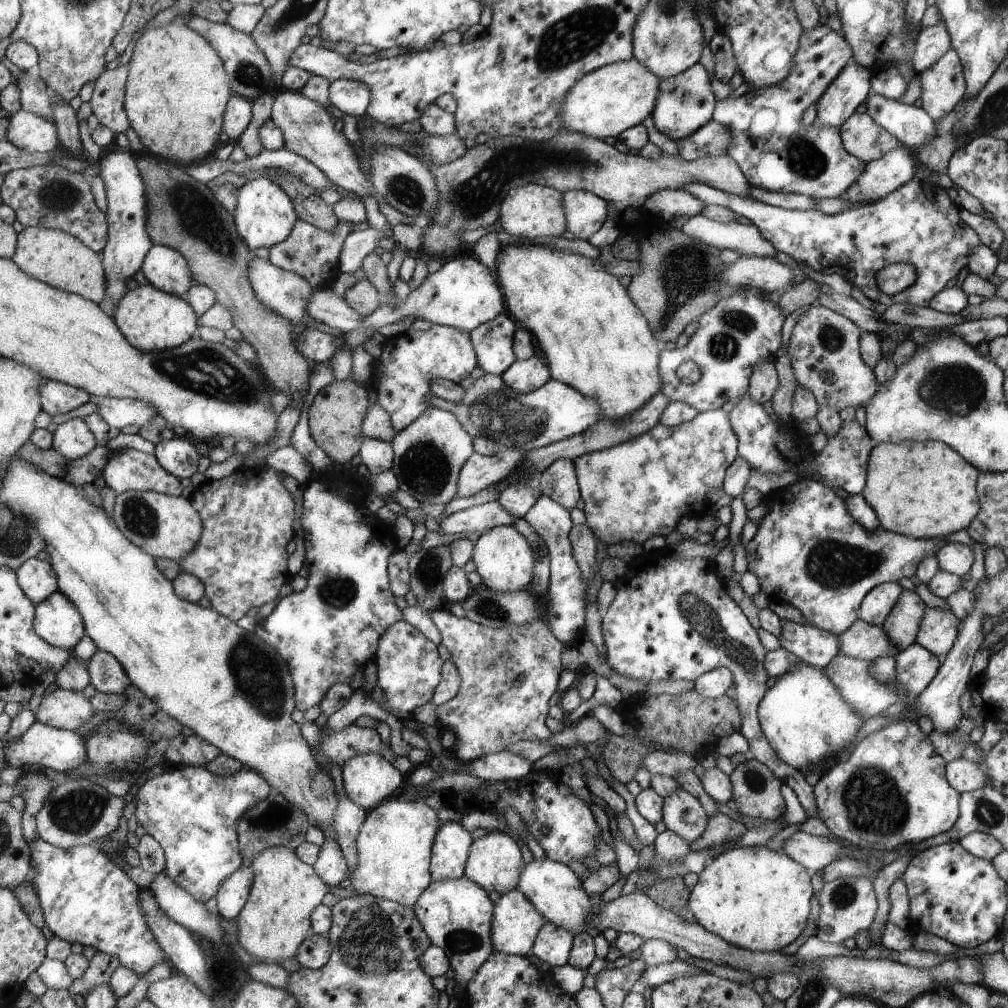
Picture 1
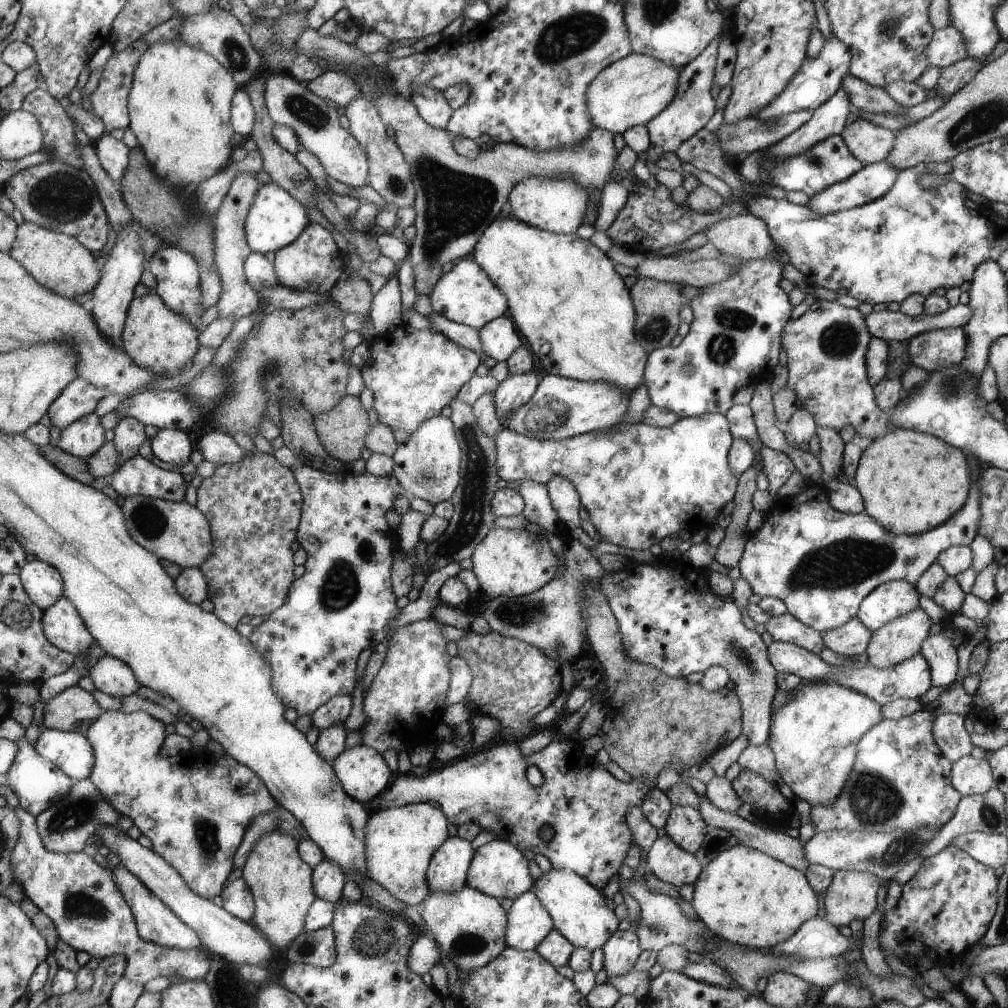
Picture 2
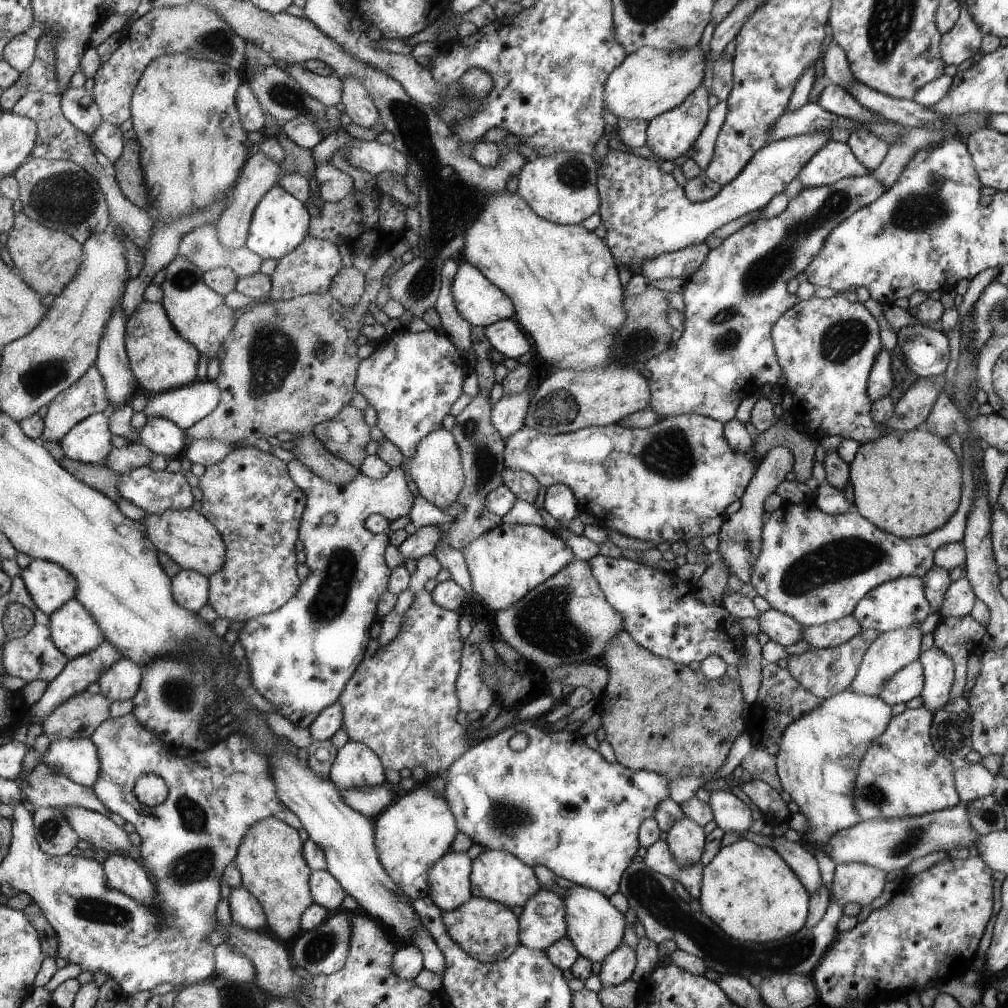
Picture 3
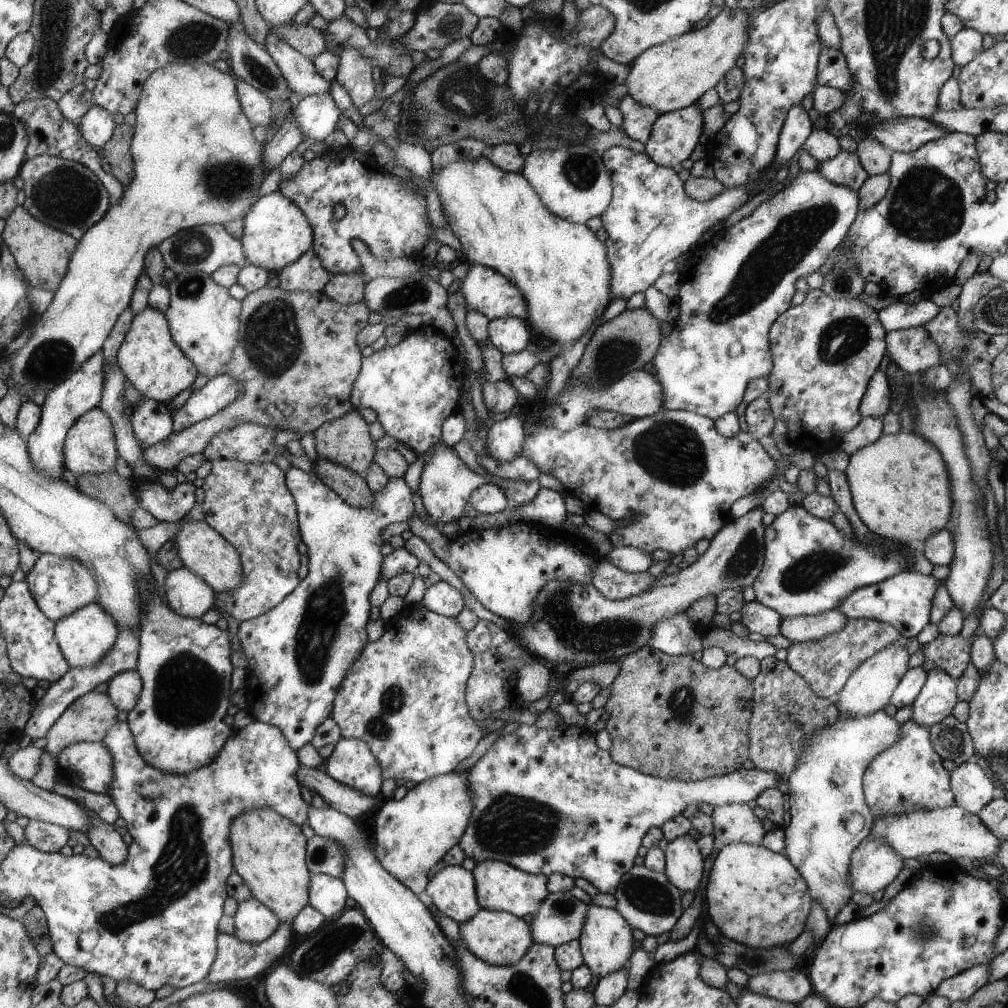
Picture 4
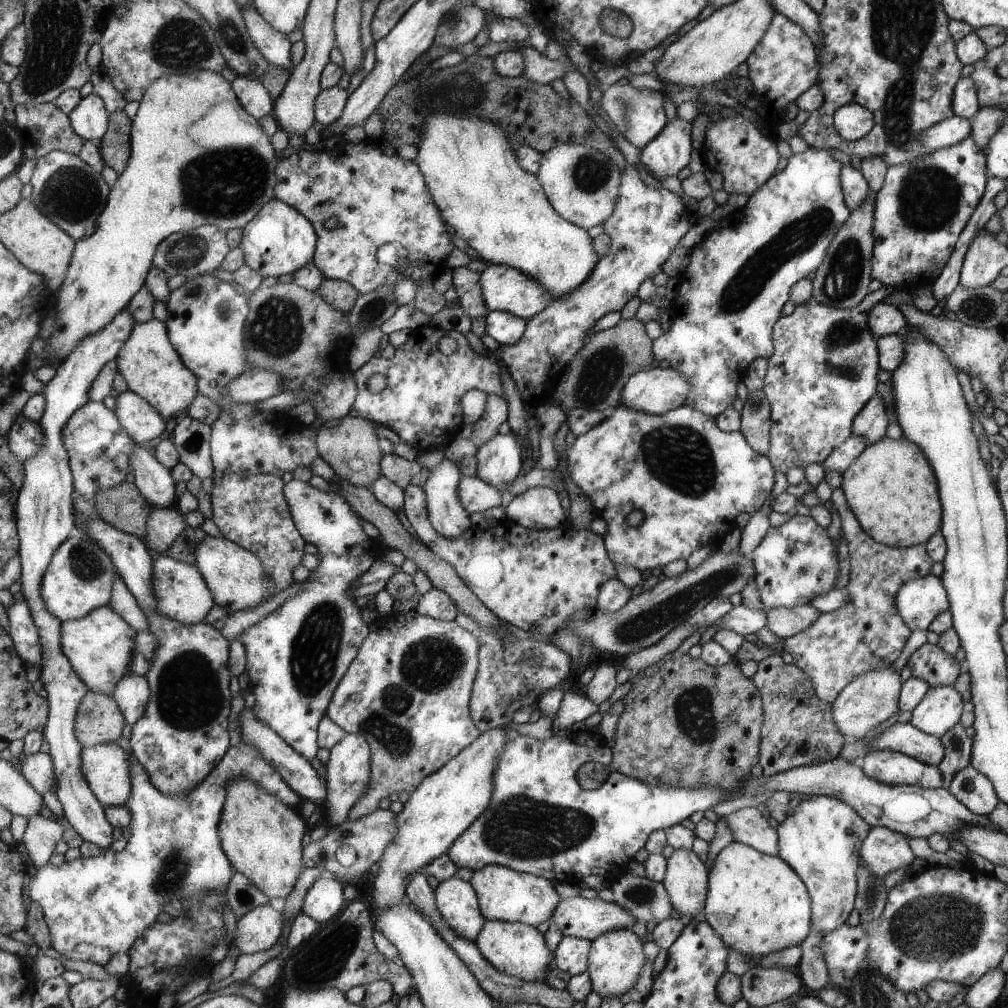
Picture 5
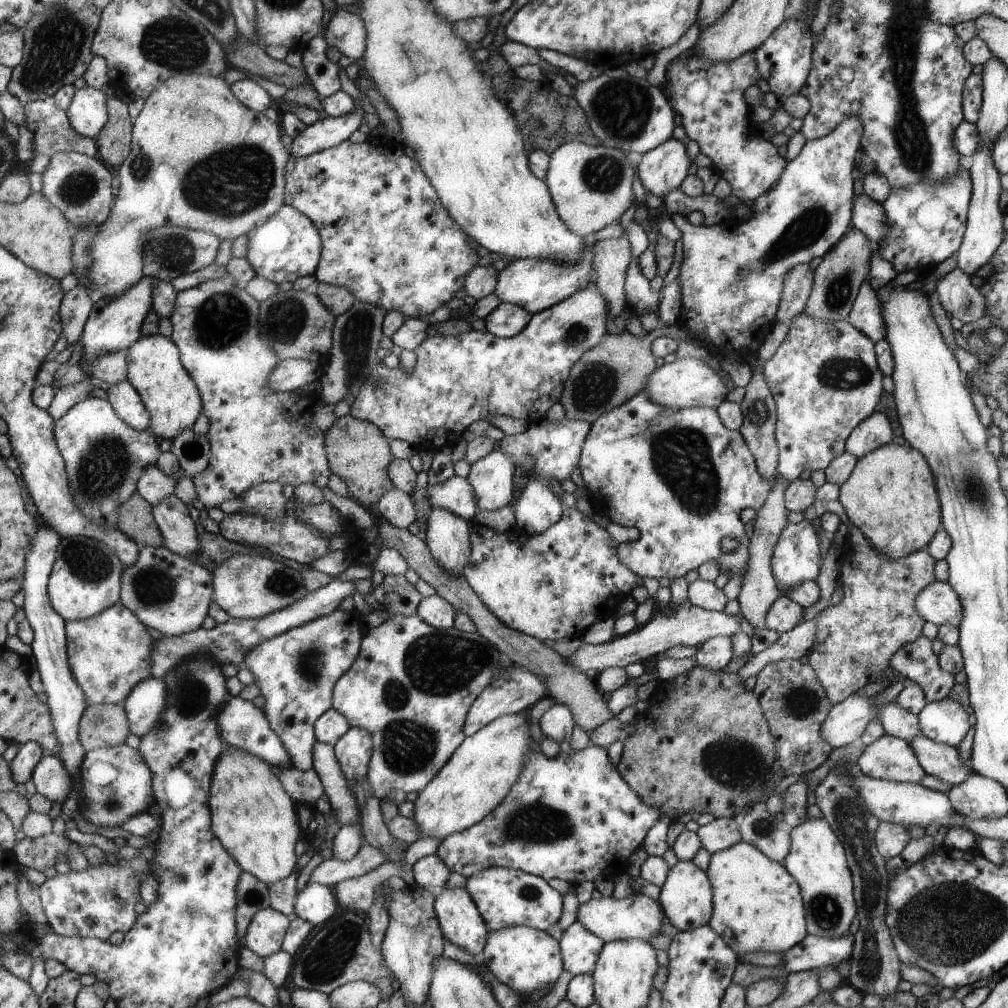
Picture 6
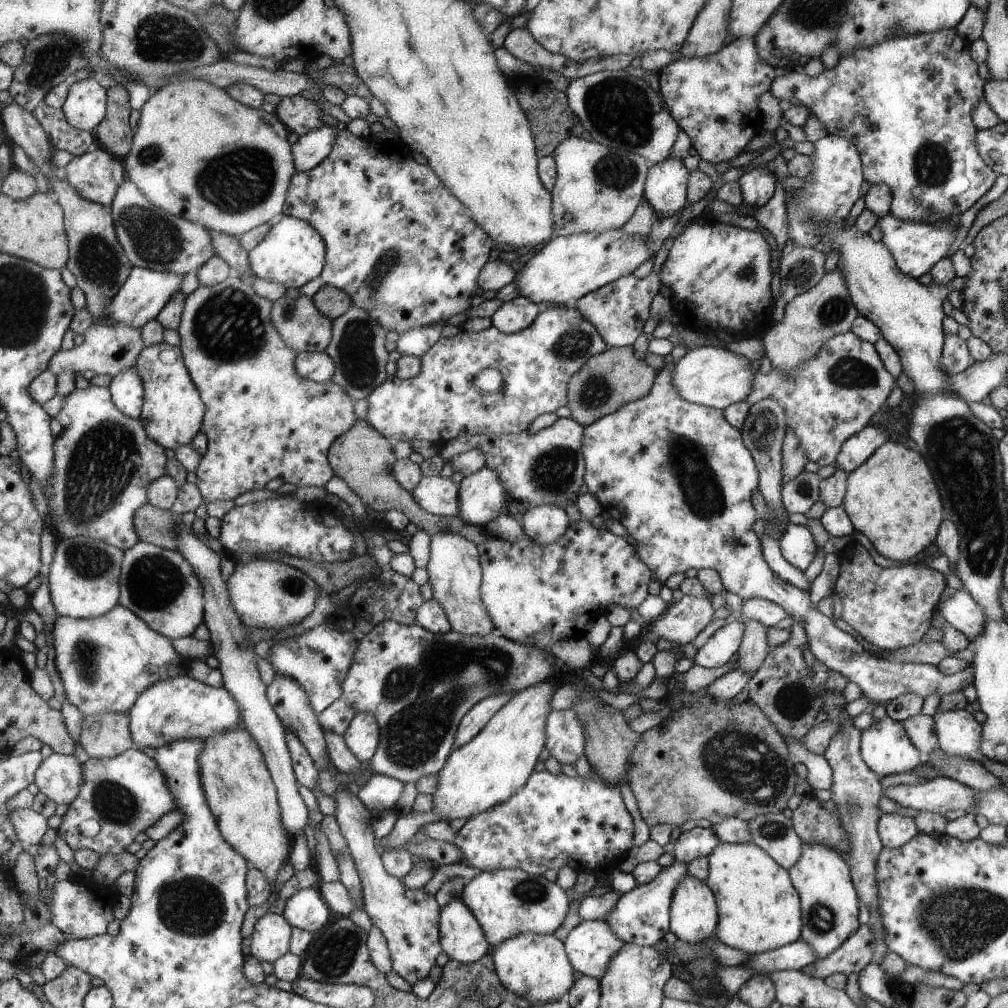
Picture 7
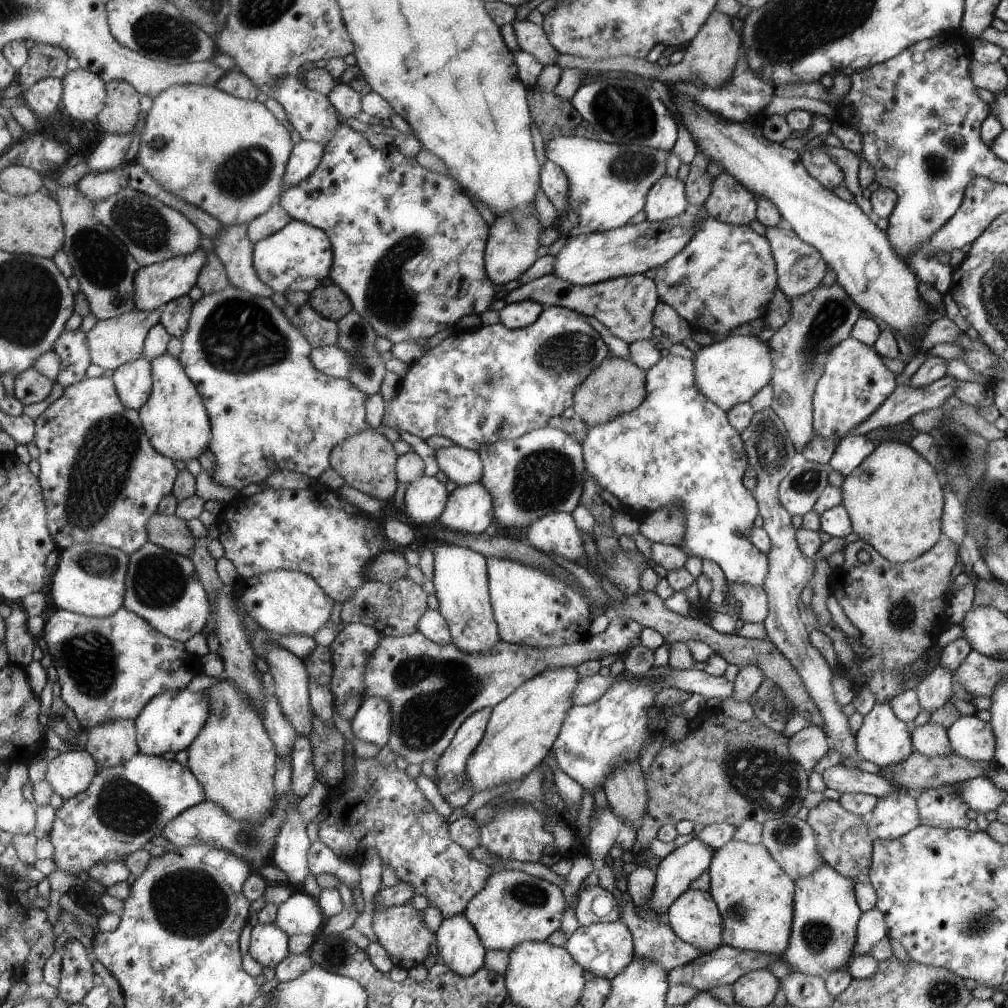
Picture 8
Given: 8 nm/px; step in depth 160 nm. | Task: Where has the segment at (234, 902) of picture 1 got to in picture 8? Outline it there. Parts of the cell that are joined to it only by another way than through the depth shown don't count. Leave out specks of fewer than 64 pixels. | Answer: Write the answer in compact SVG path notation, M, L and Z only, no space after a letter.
M257 923L252 930L249 953L261 966L275 970L290 954L290 938L279 924Z

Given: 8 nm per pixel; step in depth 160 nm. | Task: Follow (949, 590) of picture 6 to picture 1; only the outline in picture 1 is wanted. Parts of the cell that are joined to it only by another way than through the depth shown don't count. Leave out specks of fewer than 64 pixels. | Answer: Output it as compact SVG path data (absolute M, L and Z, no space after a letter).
M897 581L879 583L874 586L873 589L867 591L860 602L857 610L858 619L881 627L882 622L893 610L902 590Z

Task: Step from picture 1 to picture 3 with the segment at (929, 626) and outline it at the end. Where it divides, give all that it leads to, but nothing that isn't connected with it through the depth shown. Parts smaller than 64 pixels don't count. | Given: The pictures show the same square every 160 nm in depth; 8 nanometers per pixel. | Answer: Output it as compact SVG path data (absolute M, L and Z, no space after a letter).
M932 646L921 652L918 661L922 663L925 681L922 684L922 706L932 714L948 702L948 694L954 677L954 664L947 655Z

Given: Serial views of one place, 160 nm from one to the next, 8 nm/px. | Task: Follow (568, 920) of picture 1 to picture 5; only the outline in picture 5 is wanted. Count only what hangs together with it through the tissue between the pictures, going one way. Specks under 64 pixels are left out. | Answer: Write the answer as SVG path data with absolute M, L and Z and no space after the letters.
M613 928L590 941L590 951L587 956L589 965L586 972L590 975L591 987L599 997L624 998L625 992L635 986L635 980L639 978L639 968L645 962L641 946L643 946L641 940L629 928Z

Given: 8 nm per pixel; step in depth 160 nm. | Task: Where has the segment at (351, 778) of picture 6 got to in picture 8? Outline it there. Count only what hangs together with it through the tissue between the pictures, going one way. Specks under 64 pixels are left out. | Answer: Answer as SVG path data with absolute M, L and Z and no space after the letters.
M366 698L350 725L355 738L383 748L388 745L393 728L389 702L383 698Z

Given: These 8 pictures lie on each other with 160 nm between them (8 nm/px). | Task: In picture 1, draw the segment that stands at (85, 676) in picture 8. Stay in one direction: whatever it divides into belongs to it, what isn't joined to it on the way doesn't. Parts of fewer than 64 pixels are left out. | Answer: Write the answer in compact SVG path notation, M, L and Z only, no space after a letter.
M61 591L36 605L35 630L48 643L70 651L87 635L84 616Z

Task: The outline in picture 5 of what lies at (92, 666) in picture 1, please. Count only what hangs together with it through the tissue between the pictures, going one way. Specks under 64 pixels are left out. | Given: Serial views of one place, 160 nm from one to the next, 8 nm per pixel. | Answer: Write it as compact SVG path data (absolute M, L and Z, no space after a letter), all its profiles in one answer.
M127 675L119 680L112 697L121 708L126 722L132 726L145 714L151 698L151 688L146 676Z

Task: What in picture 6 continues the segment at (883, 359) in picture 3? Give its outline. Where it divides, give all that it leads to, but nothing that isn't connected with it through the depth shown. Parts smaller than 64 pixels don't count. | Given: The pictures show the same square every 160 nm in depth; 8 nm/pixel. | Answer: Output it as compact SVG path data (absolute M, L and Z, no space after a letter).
M873 412L855 428L846 439L845 451L855 459L888 444L893 439L889 420L879 413Z

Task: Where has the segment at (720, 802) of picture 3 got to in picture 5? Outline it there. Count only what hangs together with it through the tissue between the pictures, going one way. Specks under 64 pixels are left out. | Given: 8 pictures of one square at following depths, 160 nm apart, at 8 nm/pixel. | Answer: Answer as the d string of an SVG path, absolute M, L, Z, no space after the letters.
M755 806L735 810L721 818L725 818L733 841L754 848L762 854L777 855L776 828L769 826L769 822Z

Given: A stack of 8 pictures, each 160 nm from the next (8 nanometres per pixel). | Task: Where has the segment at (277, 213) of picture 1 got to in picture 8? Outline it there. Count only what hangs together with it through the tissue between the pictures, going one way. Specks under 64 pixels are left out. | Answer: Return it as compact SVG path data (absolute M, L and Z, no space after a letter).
M292 219L280 232L254 244L254 266L259 279L275 293L289 296L293 292L304 291L311 294L331 275L333 243L325 230Z

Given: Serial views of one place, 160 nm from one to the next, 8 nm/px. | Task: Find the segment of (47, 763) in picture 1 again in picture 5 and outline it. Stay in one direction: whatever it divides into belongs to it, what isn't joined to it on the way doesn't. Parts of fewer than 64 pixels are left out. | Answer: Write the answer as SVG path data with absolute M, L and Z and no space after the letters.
M117 743L81 750L83 774L93 793L105 806L125 806L131 798L131 758Z

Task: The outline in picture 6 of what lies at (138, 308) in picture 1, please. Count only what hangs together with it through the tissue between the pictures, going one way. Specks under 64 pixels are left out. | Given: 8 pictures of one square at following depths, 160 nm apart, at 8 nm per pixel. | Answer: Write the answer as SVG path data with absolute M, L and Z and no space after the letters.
M161 333L141 336L127 352L128 380L142 395L151 412L149 431L159 440L174 441L185 430L194 429L203 414L203 400L197 384L183 366L181 350L171 337Z

